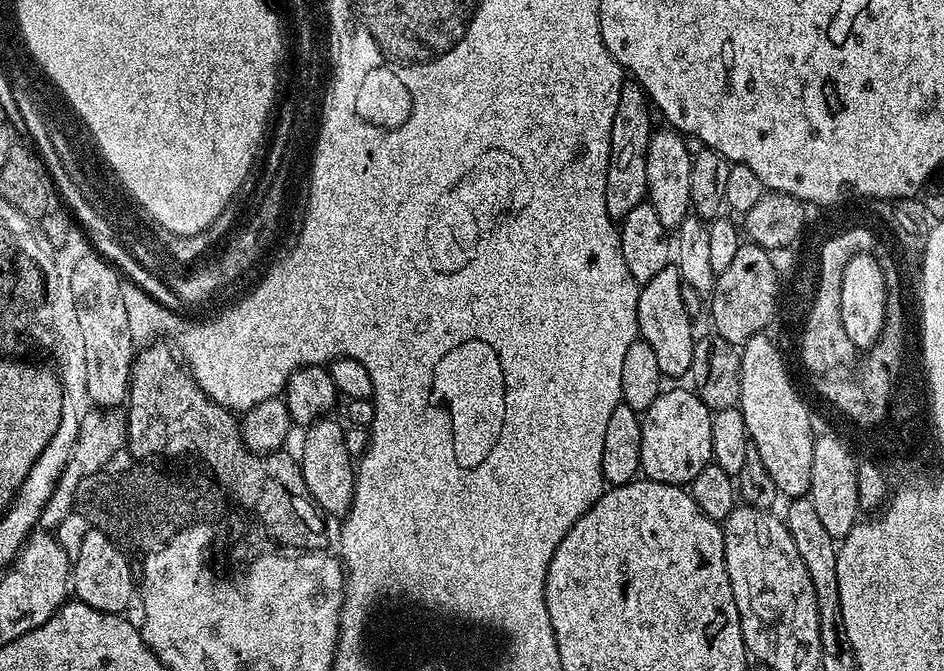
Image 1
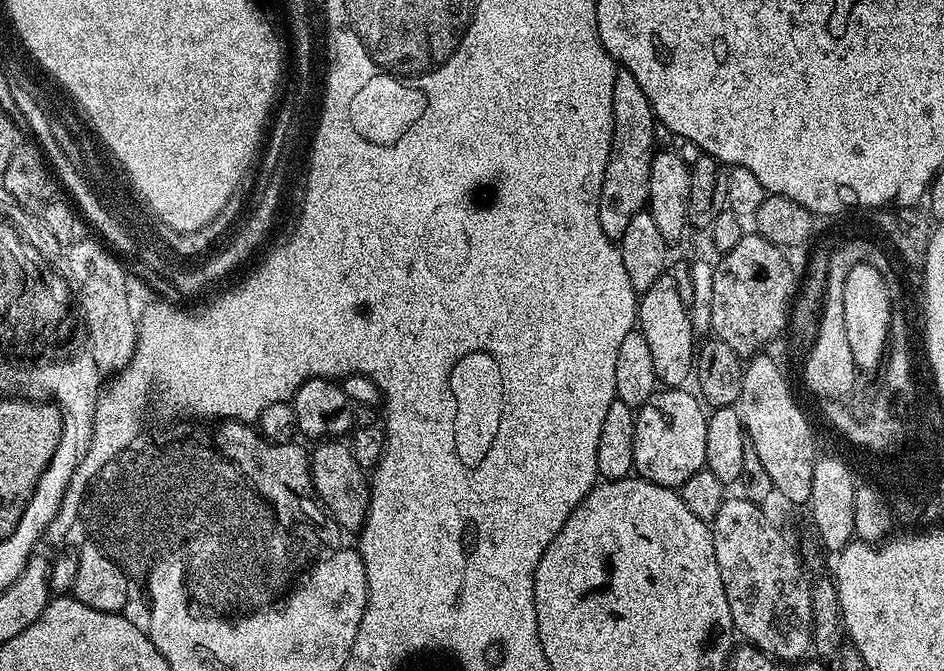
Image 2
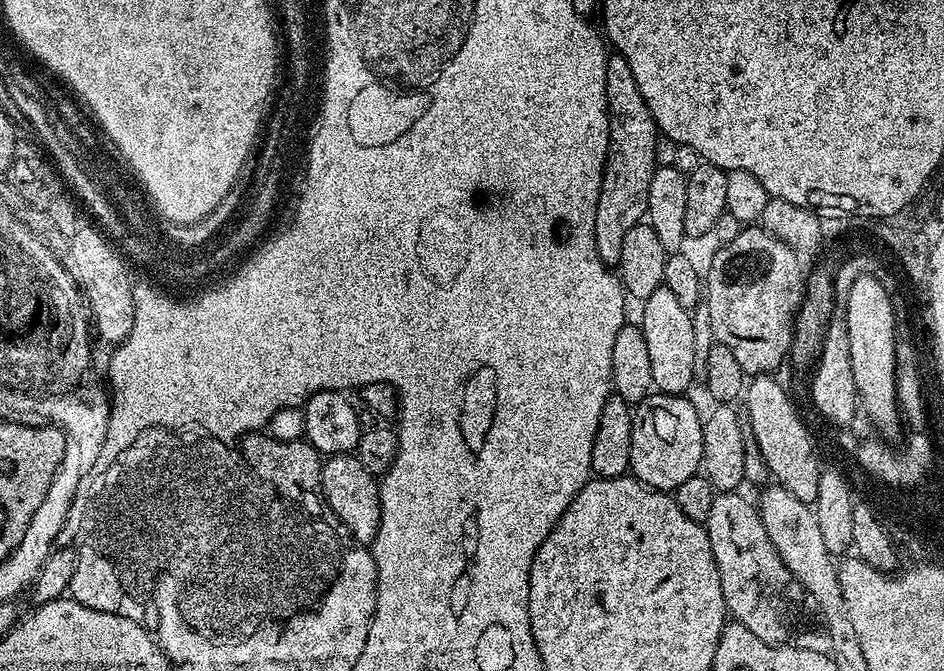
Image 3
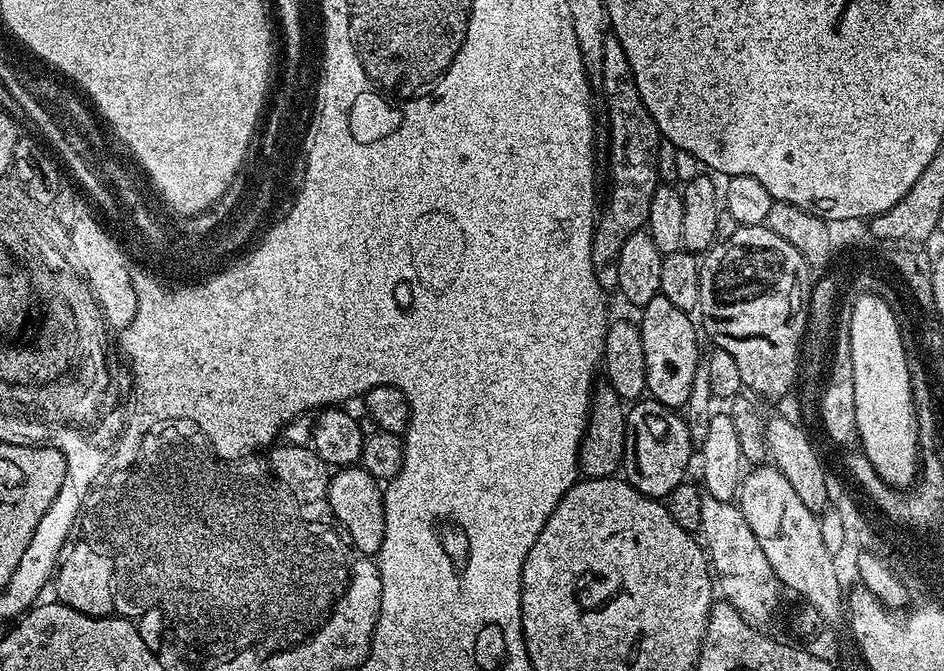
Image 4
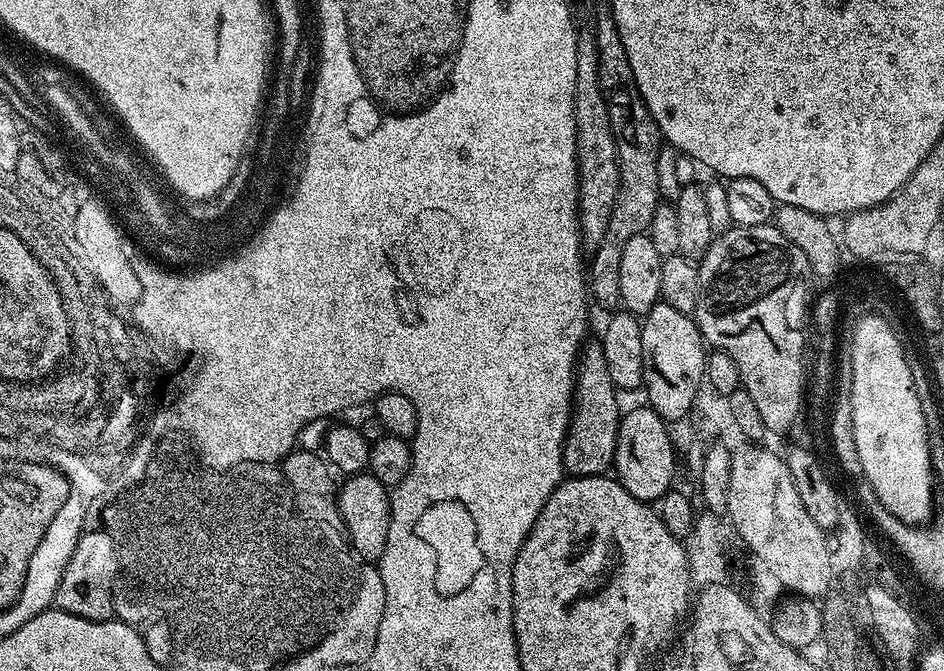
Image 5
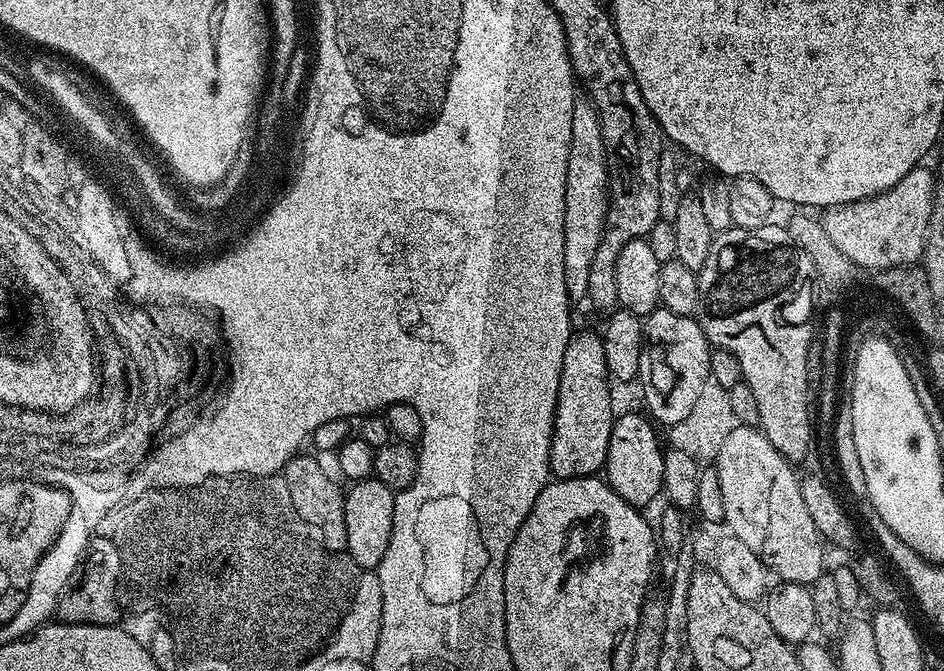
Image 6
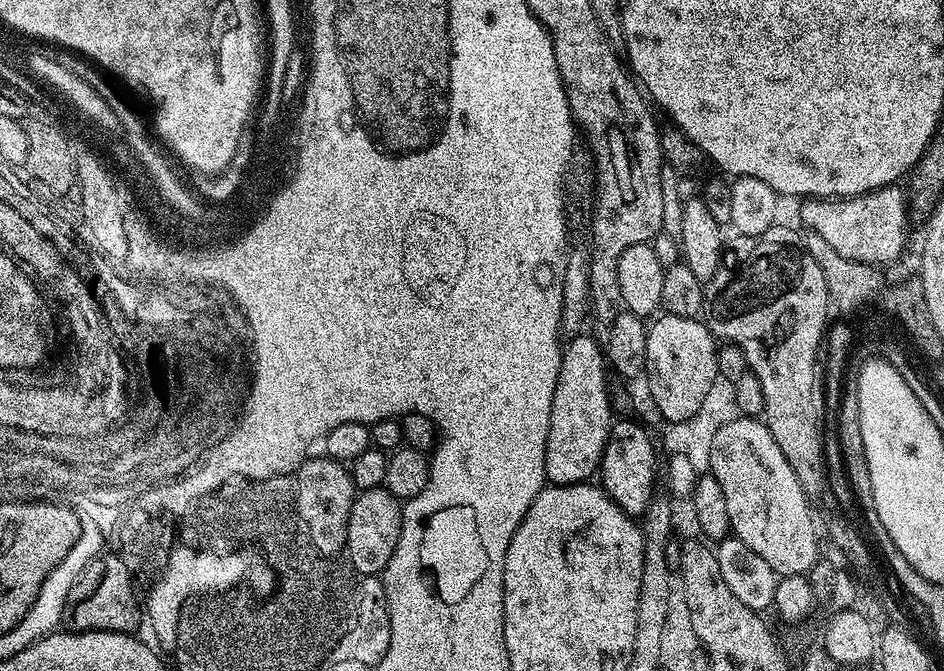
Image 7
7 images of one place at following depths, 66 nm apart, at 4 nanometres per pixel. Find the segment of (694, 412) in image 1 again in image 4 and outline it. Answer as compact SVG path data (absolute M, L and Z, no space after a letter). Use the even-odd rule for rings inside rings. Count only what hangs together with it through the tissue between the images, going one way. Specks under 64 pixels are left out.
M641 398L631 405L626 412L626 446L622 465L623 479L634 486L643 496L667 498L680 484L685 483L688 463L692 460L692 432L681 413L668 408L662 402L651 398Z

